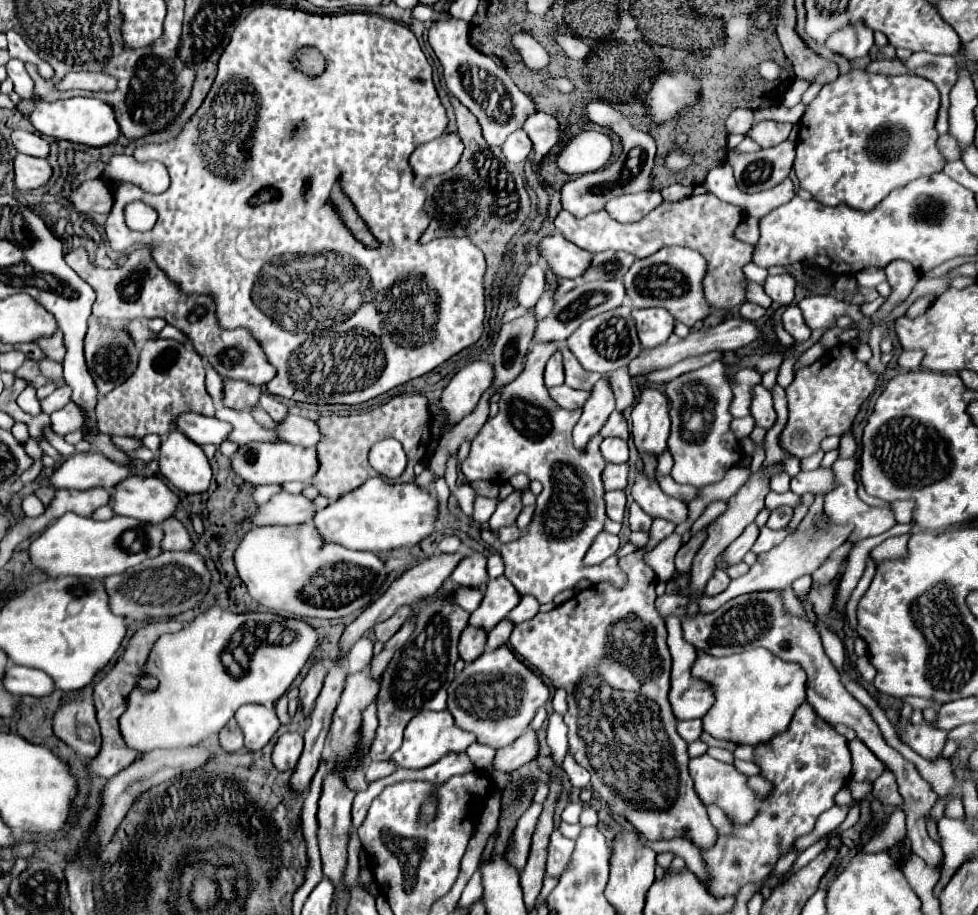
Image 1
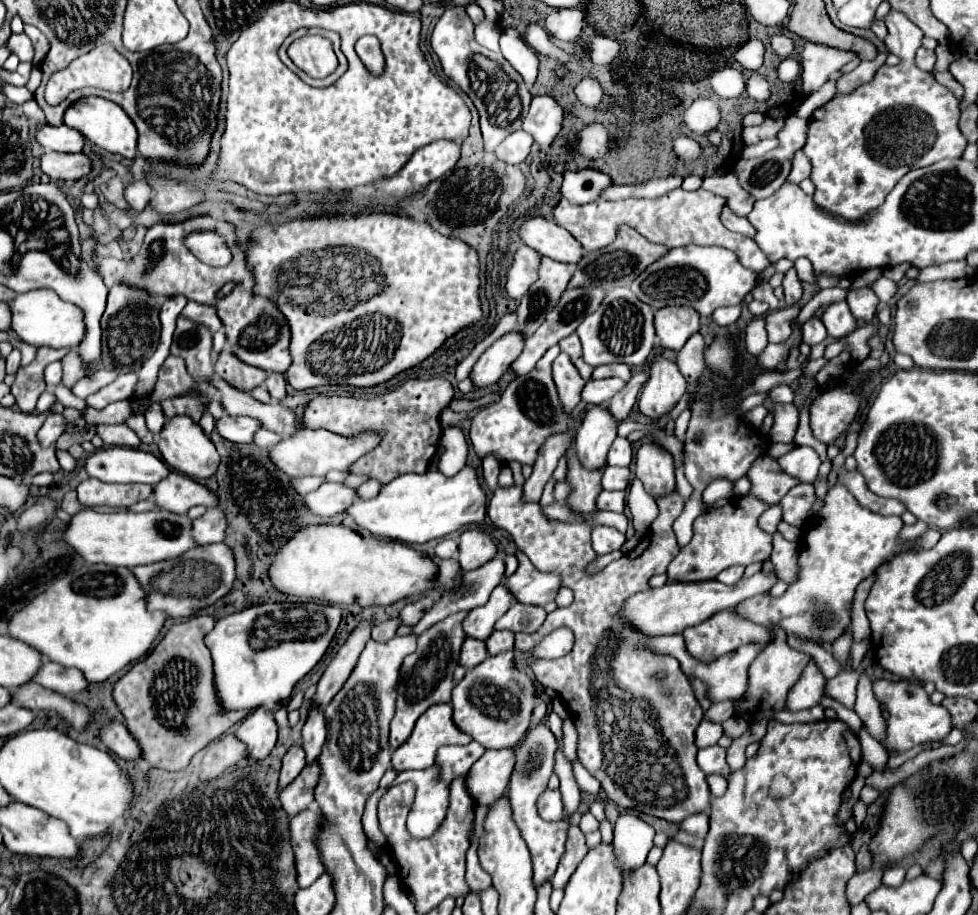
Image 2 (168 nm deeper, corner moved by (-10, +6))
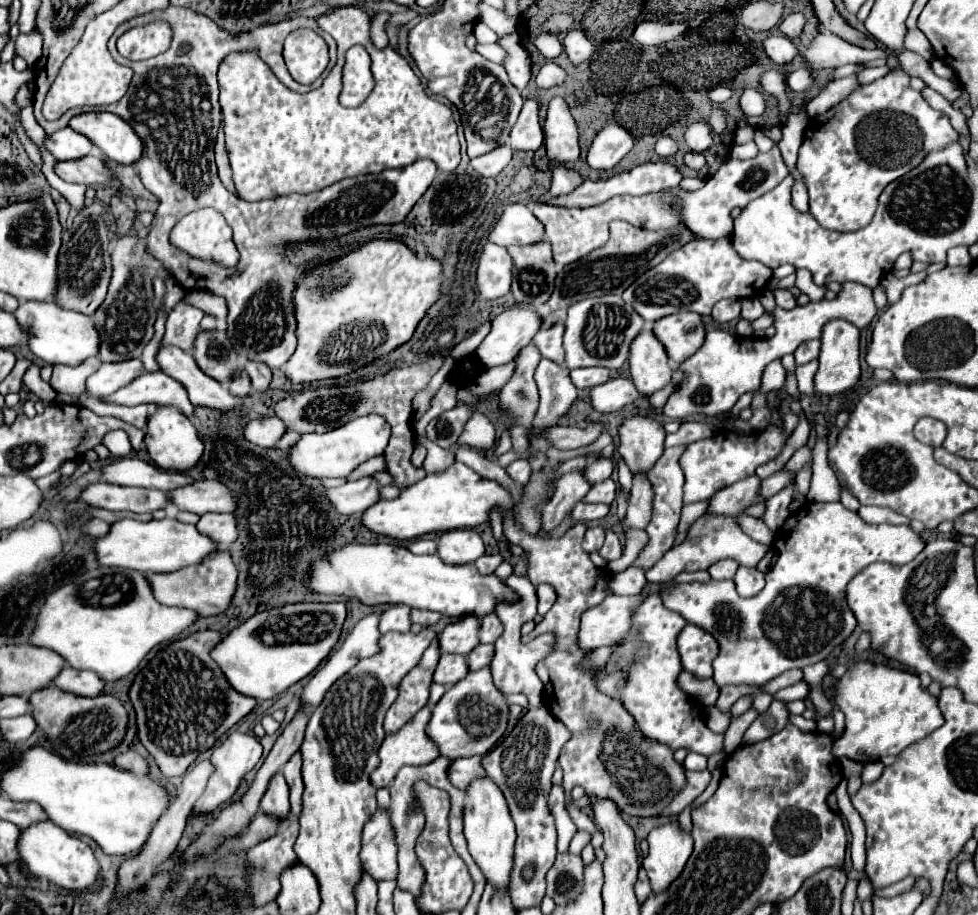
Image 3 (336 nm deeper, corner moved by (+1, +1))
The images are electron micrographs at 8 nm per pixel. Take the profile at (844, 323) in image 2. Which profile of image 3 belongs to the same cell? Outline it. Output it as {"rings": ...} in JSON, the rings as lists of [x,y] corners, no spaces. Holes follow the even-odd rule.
{"rings":[[[829,320],[821,330],[819,370],[815,374],[815,392],[835,396],[851,390],[859,382],[859,328],[847,320]]]}

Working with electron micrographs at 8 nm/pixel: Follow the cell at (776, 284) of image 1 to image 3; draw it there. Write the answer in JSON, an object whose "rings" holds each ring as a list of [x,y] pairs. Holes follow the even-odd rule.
{"rings":[[[775,290],[775,302],[781,308],[795,308],[795,298],[789,290]]]}

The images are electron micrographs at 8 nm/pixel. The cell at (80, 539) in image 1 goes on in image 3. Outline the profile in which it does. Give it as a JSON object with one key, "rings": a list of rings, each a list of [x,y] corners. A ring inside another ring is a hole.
{"rings":[[[175,518],[137,522],[137,520],[119,520],[111,524],[111,530],[105,536],[93,538],[95,556],[101,566],[111,568],[129,568],[137,572],[173,572],[185,568],[187,564],[199,564],[207,554],[217,550],[217,544],[207,536],[199,534],[195,526],[183,524]]]}

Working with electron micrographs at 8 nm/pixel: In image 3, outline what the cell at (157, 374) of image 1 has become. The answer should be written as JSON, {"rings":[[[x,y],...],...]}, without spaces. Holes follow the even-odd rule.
{"rings":[[[179,302],[165,322],[165,336],[161,340],[161,346],[177,346],[191,354],[195,338],[199,334],[201,318],[203,318],[201,310],[185,302]]]}

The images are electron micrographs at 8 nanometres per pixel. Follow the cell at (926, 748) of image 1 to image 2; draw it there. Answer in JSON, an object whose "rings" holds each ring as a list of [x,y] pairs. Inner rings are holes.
{"rings":[[[878,679],[872,685],[874,685],[874,695],[876,695],[880,707],[888,713],[888,717],[886,717],[886,737],[882,741],[882,745],[888,751],[902,753],[902,751],[908,751],[908,749],[912,749],[920,743],[942,741],[950,733],[950,729],[952,729],[950,713],[946,711],[946,707],[934,705],[920,683],[912,683],[912,681],[906,681],[906,679],[900,679],[900,681]]]}

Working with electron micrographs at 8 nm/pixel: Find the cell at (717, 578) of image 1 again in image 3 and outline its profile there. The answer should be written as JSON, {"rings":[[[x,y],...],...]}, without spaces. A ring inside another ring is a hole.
{"rings":[[[721,560],[721,562],[713,564],[707,572],[711,574],[713,580],[731,580],[731,578],[735,576],[737,568],[739,568],[739,566],[735,564],[735,560]]]}

